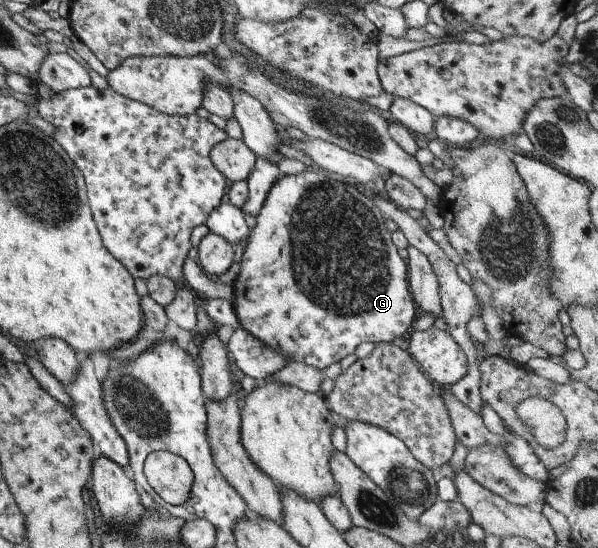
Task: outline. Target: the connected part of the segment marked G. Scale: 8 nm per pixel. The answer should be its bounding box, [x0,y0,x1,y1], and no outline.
[231,167,415,370]

